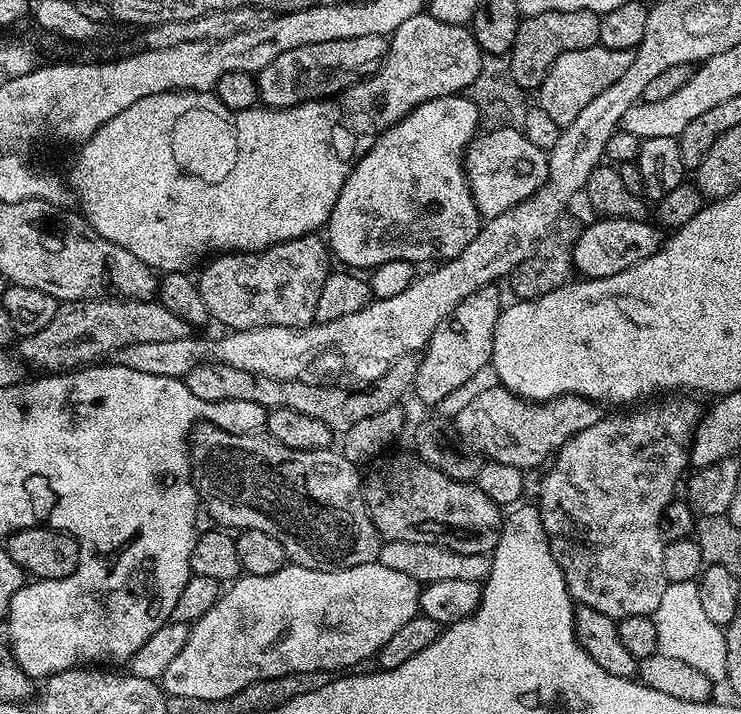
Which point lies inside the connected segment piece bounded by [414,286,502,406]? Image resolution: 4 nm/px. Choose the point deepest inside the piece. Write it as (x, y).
(462, 343)

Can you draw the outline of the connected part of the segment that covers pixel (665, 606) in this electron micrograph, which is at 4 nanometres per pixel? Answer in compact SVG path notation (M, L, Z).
M696 580L686 582L665 583L662 602L658 602L656 611L651 618L654 630L658 632L657 653L666 658L678 658L678 662L686 662L686 666L694 666L706 678L713 682L723 681L724 653L716 650L712 652L712 636L719 637L722 632L721 625L710 622L704 613L702 598L698 598L699 583Z

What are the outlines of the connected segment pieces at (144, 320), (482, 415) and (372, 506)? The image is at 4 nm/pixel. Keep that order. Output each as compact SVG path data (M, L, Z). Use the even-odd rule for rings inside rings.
M155 299L70 300L61 303L46 330L38 330L38 334L25 336L19 341L18 356L29 365L37 364L40 370L59 374L103 361L122 346L134 346L138 342L170 342L188 335L189 324L178 318L178 314L170 314L170 310Z
M497 386L483 391L458 412L454 418L454 432L460 435L466 447L481 452L476 453L481 457L506 467L527 470L538 467L544 459L555 457L561 446L574 438L574 434L582 434L586 426L594 426L594 422L601 419L601 409L585 396L559 396L553 400L533 402L513 396L509 388Z
M415 454L392 456L373 463L362 476L364 501L372 524L378 530L381 541L426 542L454 550L458 554L489 555L498 546L502 523L501 505L495 504L476 482L455 480L442 474L440 468L422 462Z

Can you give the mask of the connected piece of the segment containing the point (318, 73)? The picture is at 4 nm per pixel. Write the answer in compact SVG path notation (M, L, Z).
M366 34L366 38L342 38L338 42L318 42L314 46L298 46L298 50L289 50L279 58L274 58L256 76L256 85L261 101L270 108L293 108L311 100L327 100L339 96L346 89L359 84L380 71L384 59L388 56L388 40L382 36Z

